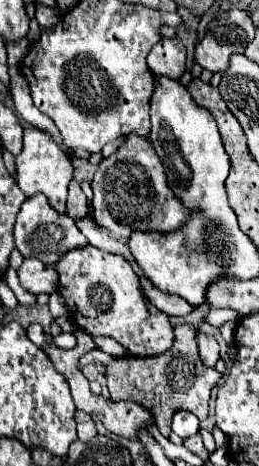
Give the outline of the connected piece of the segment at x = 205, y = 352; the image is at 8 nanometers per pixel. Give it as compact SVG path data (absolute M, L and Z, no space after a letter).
M200 334L198 336L198 346L200 346L200 358L206 366L214 366L220 358L220 346L216 342L216 338Z

